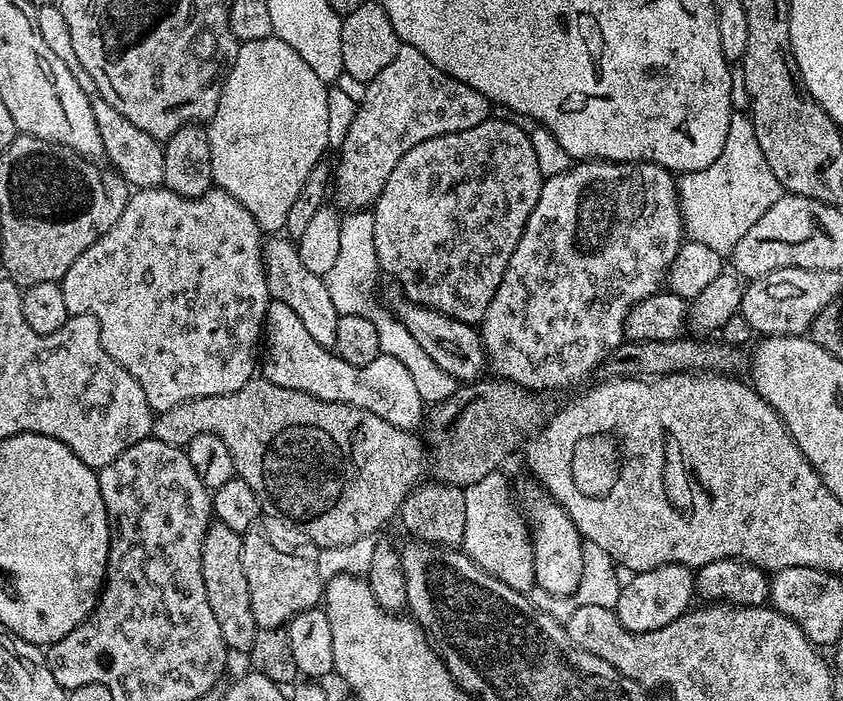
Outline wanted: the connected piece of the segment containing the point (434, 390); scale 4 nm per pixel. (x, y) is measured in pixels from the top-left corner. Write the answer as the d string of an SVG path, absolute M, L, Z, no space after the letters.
M349 211L341 219L340 229L342 235L338 246L338 258L330 274L323 277L326 290L330 290L334 310L342 316L358 314L369 320L378 334L381 353L390 358L398 358L398 362L402 362L402 366L410 370L411 376L414 377L414 386L417 387L418 394L424 402L437 404L444 401L450 394L456 392L458 381L450 374L446 374L446 370L442 370L442 366L437 366L428 357L426 350L422 350L422 346L414 342L414 334L410 334L410 330L406 330L406 326L402 326L402 322L398 322L398 318L388 311L378 295L378 288L376 292L376 272L379 273L381 267L378 254L374 250L374 218L371 211Z

